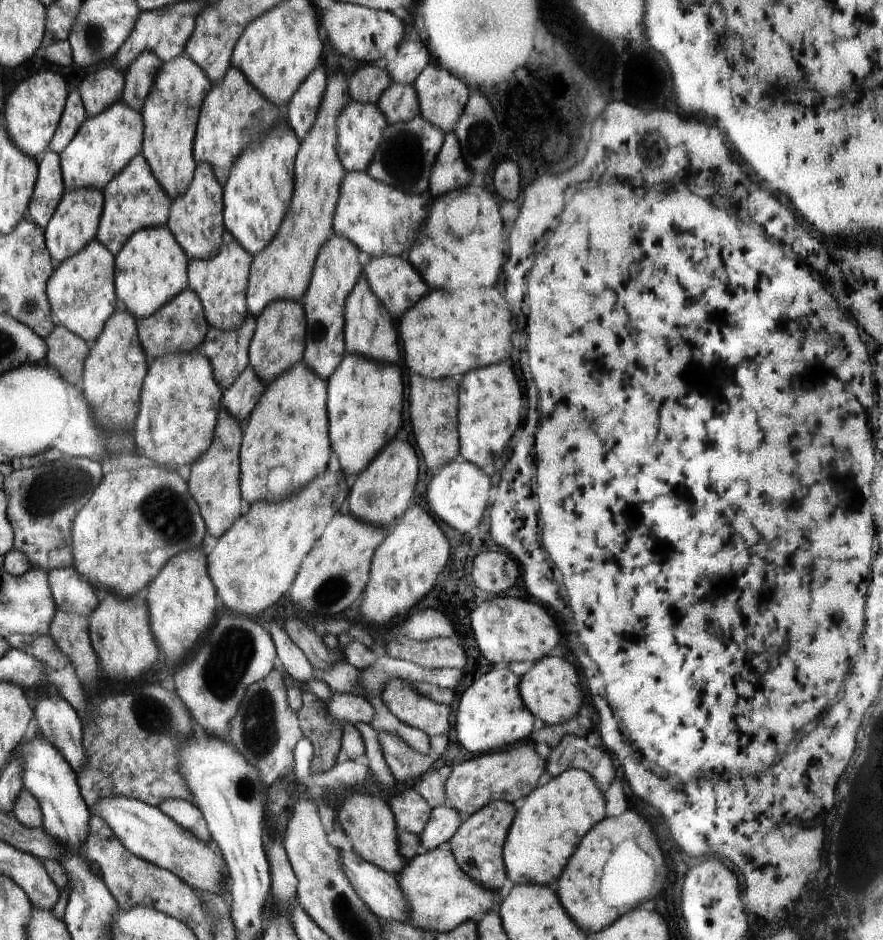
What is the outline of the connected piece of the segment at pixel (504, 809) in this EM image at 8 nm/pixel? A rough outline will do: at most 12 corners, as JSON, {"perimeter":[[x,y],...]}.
{"perimeter":[[492,800],[449,842],[463,872],[500,891],[517,809]]}

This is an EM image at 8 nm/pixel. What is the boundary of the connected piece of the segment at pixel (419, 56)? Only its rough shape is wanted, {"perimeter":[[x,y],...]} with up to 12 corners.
{"perimeter":[[421,42],[402,44],[387,65],[393,83],[413,83],[432,61]]}

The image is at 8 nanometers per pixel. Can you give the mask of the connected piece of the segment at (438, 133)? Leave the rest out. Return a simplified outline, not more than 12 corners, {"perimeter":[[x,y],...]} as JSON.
{"perimeter":[[422,115],[387,125],[368,176],[429,191],[445,133]]}

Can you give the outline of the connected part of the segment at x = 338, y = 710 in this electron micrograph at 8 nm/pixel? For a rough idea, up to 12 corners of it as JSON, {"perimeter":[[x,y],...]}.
{"perimeter":[[330,694],[326,710],[347,724],[375,718],[369,700]]}

